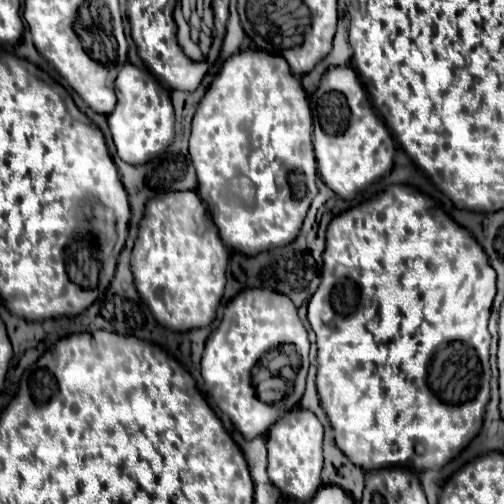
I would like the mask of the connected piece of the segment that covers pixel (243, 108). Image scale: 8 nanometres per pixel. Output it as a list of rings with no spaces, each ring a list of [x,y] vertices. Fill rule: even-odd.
[[[238,50],[230,58],[224,60],[220,72],[210,82],[210,86],[208,86],[208,90],[206,90],[204,98],[200,100],[198,110],[194,114],[192,134],[190,134],[190,156],[192,156],[192,164],[196,168],[196,174],[198,174],[198,188],[196,190],[198,190],[200,198],[206,202],[206,206],[208,206],[212,218],[214,218],[214,224],[220,230],[220,238],[224,240],[226,246],[236,248],[244,254],[258,254],[258,252],[264,252],[264,250],[270,250],[270,248],[276,248],[276,246],[290,244],[298,236],[298,230],[302,226],[306,210],[308,210],[312,198],[318,192],[318,188],[316,188],[316,158],[314,158],[314,146],[312,146],[312,130],[314,130],[314,124],[312,124],[312,112],[310,112],[308,96],[304,94],[304,88],[302,88],[300,80],[296,76],[292,76],[292,72],[288,68],[288,62],[282,56],[260,52],[260,50]],[[294,172],[304,174],[304,180],[306,180],[304,182],[306,192],[304,192],[302,198],[296,196],[294,186],[290,182],[290,176]]]

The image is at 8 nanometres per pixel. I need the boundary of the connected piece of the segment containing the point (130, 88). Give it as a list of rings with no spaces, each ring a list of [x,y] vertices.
[[[126,62],[116,78],[116,96],[118,104],[114,112],[108,114],[108,124],[120,158],[130,164],[142,164],[162,154],[174,140],[174,108],[170,90],[166,90],[146,68]]]

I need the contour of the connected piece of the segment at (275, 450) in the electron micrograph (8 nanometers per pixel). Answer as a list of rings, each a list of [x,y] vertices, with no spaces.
[[[294,408],[292,412],[284,412],[276,424],[268,430],[266,446],[268,446],[268,476],[274,486],[284,496],[306,502],[314,496],[316,488],[322,484],[322,442],[324,442],[324,426],[316,418],[314,412],[306,408]]]

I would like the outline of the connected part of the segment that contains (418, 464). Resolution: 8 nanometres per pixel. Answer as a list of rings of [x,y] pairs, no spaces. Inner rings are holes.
[[[392,184],[386,192],[378,194],[372,200],[366,200],[328,224],[326,230],[326,250],[324,250],[324,268],[320,286],[308,302],[308,322],[316,334],[318,346],[318,396],[320,404],[328,414],[328,420],[334,428],[338,448],[364,470],[382,468],[382,466],[408,466],[414,470],[440,468],[452,460],[460,450],[464,450],[470,440],[478,434],[484,418],[486,404],[490,400],[490,332],[488,318],[490,306],[496,296],[496,272],[488,264],[488,256],[476,242],[476,238],[460,224],[456,224],[444,208],[430,196],[406,184]]]

